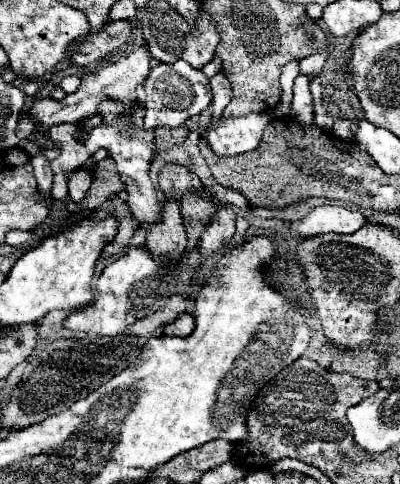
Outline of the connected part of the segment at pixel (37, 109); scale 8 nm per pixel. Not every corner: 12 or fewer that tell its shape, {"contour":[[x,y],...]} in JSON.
{"contour":[[148,47],[84,75],[62,101],[38,99],[34,119],[18,121],[20,139],[96,113],[104,99],[132,103],[152,69]]}

